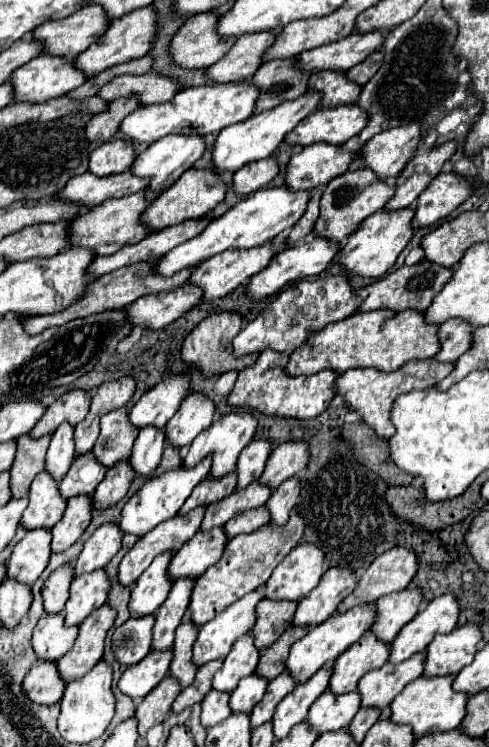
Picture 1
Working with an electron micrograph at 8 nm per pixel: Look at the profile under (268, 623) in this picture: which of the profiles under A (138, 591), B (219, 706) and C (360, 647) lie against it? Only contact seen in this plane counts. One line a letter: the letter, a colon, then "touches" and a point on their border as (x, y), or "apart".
A: apart
B: apart
C: apart

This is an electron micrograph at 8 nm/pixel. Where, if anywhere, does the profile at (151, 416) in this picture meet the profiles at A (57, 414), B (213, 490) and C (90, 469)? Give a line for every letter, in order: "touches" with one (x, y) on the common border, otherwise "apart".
A: apart
B: apart
C: apart

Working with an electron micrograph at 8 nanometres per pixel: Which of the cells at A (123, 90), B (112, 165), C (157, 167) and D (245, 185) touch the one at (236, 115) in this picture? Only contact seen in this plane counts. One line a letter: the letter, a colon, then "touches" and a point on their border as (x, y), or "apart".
A: touches (160, 103)
B: touches (126, 139)
C: touches (176, 133)
D: apart

